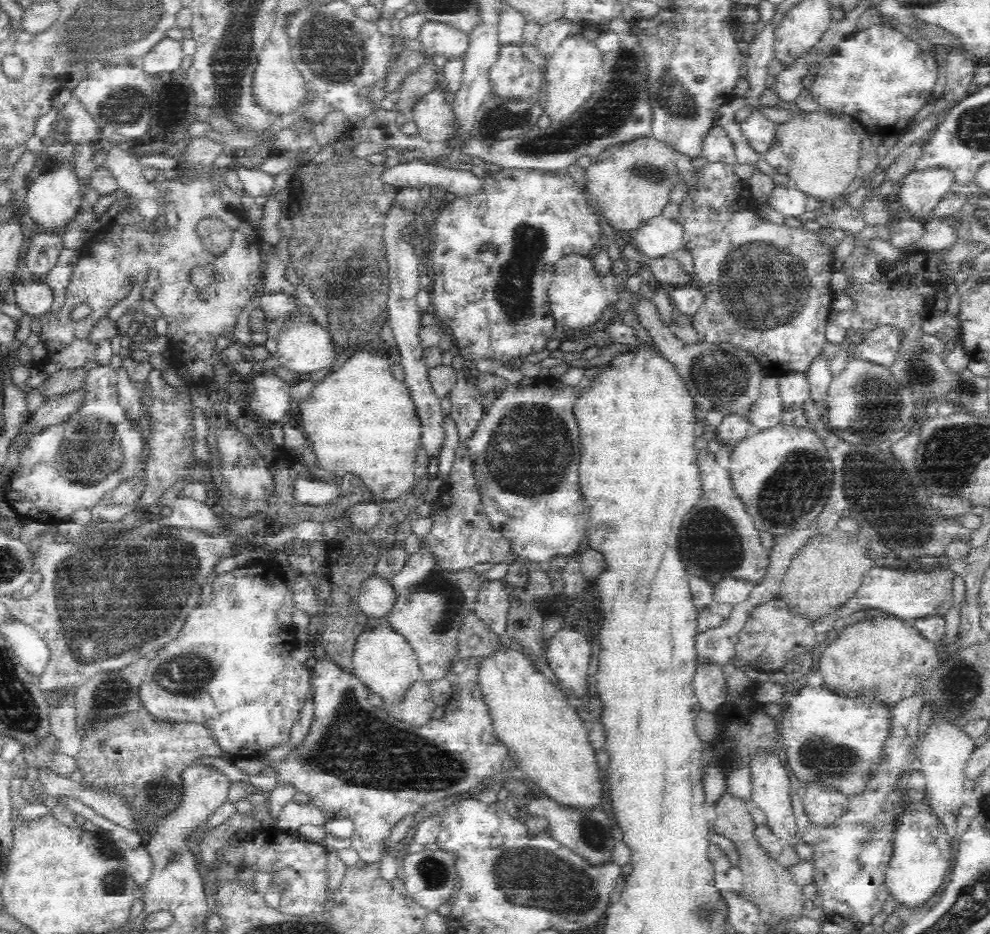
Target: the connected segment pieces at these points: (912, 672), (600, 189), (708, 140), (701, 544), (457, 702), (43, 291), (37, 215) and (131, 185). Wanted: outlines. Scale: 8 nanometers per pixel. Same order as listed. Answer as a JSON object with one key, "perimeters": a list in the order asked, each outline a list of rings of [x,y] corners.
{"perimeters":[[[[876,618],[872,622],[842,624],[834,634],[838,638],[830,638],[829,645],[821,653],[817,670],[822,676],[822,684],[838,698],[865,698],[877,702],[879,706],[891,708],[897,702],[915,696],[917,680],[929,673],[939,662],[935,643],[922,638],[911,622],[902,619]]],[[[648,136],[640,138],[640,140],[610,146],[606,152],[598,156],[585,170],[585,188],[590,198],[596,202],[604,222],[625,237],[633,235],[648,220],[662,215],[665,206],[669,203],[674,186],[682,182],[681,174],[676,167],[678,155],[678,152],[670,145]]],[[[715,124],[708,130],[697,156],[704,158],[707,164],[735,164],[734,148],[722,125]]],[[[708,448],[695,451],[701,491],[694,506],[683,516],[677,538],[678,555],[686,569],[687,579],[702,578],[715,585],[731,577],[760,584],[770,574],[772,554],[762,544],[760,531],[732,492],[728,467],[721,466]]],[[[470,655],[454,662],[446,679],[450,681],[454,695],[452,708],[440,719],[430,724],[415,727],[390,715],[380,707],[367,688],[352,674],[346,674],[323,656],[314,661],[312,677],[314,715],[307,728],[308,734],[300,739],[298,746],[278,762],[270,764],[261,757],[233,758],[236,769],[242,773],[242,784],[251,779],[260,779],[268,770],[268,777],[276,779],[277,786],[290,785],[296,793],[308,796],[308,805],[320,810],[326,821],[350,820],[354,825],[352,847],[359,854],[359,860],[370,863],[383,856],[384,843],[389,838],[394,824],[404,816],[416,815],[425,805],[443,800],[454,794],[472,792],[483,780],[492,777],[502,768],[508,770],[512,755],[498,739],[492,724],[490,709],[480,685],[480,670],[483,656]]],[[[18,283],[14,292],[14,302],[20,311],[32,319],[41,318],[52,311],[54,298],[50,287],[45,283],[31,283],[27,286]]],[[[54,165],[46,174],[42,174],[34,184],[27,186],[25,191],[26,210],[34,220],[34,226],[40,230],[39,234],[47,234],[51,237],[61,236],[60,232],[66,230],[79,214],[80,185],[76,174],[65,166]]],[[[114,143],[111,150],[104,154],[105,163],[112,176],[117,180],[120,190],[123,190],[132,198],[156,198],[157,188],[154,181],[148,180],[144,175],[144,169],[136,163],[126,150],[117,147]]]]}

